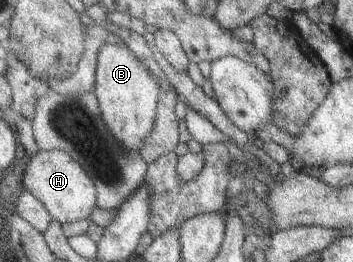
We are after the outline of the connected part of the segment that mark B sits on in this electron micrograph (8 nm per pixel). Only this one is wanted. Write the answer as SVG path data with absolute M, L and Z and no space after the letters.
M116 39L108 41L100 51L96 89L104 119L116 137L128 151L142 152L156 128L159 102L164 93L163 79L154 70L148 69L147 62L142 63L127 44Z

